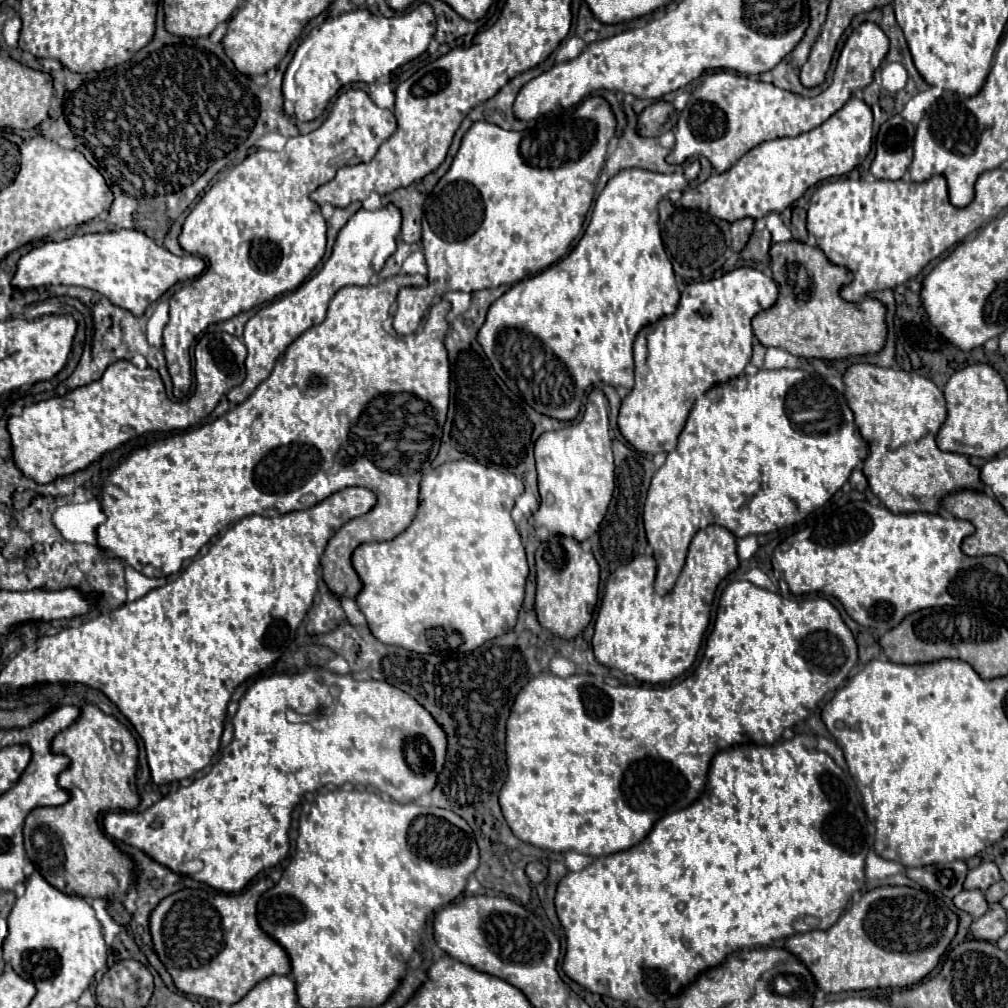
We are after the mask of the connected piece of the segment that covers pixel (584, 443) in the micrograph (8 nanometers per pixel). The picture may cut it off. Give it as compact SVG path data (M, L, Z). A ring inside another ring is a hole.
M601 390L589 394L581 422L539 436L535 442L535 460L541 504L529 518L529 524L533 528L547 528L549 534L571 536L573 540L585 542L599 530L615 486L607 398Z

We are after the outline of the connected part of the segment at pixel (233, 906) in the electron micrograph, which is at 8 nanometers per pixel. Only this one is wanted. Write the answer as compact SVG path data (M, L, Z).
M261 878L239 894L183 888L157 904L151 912L155 952L181 992L235 1004L263 978L291 972L285 948L257 922L259 896L271 886L271 878Z

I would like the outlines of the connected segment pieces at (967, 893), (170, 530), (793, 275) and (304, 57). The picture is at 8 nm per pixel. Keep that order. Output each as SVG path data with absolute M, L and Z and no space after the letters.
M961 890L955 898L953 898L955 906L965 910L967 914L971 914L973 918L983 916L983 912L987 912L987 908L991 908L989 900L985 898L985 892L979 890Z
M397 274L391 278L385 278L383 282L379 282L377 286L345 286L341 288L327 310L327 316L321 324L309 328L307 332L303 332L285 352L283 356L277 360L271 376L261 382L257 386L257 390L243 402L237 404L235 408L231 408L229 412L225 412L221 418L217 418L211 424L205 424L199 428L189 429L189 432L181 432L175 436L167 436L161 438L153 444L149 444L147 448L135 450L133 454L127 456L125 462L119 464L119 468L115 468L107 478L101 480L101 498L103 498L103 510L107 514L107 522L101 524L97 528L97 544L105 550L111 550L117 558L125 560L129 566L133 566L135 570L139 570L145 576L157 576L157 578L165 578L169 574L175 574L181 570L185 560L191 560L199 554L199 550L213 538L217 536L223 528L227 528L229 524L251 516L251 514L259 514L259 516L273 516L271 512L279 512L279 514L287 514L287 512L295 512L295 510L303 510L309 508L313 504L317 504L319 500L331 496L333 492L337 492L339 488L347 488L347 486L363 486L369 488L371 492L375 492L377 500L377 508L373 508L371 512L363 514L357 520L347 522L341 528L341 536L333 536L323 552L321 558L321 570L323 570L323 582L327 584L329 592L335 598L355 598L363 584L359 580L359 576L349 576L349 558L353 554L353 550L359 544L365 542L385 542L385 540L393 540L397 534L401 534L411 520L415 518L417 512L417 504L419 504L419 482L421 476L425 474L425 468L431 466L429 462L429 454L433 448L433 458L435 452L439 448L441 442L441 434L443 434L443 422L447 416L447 406L449 406L449 358L447 358L447 350L445 350L445 330L449 328L449 322L445 320L445 316L429 316L423 330L409 334L409 336L391 336L389 332L383 330L383 322L389 318L389 310L393 300L397 298L399 288L403 286L427 286L427 278L425 276L405 276L405 274Z
M797 240L773 244L771 260L773 260L771 262L773 280L779 286L779 298L773 308L753 318L753 332L765 348L775 346L787 350L793 356L819 358L819 360L845 360L849 356L865 356L883 350L887 342L887 322L885 322L887 308L877 298L863 298L861 302L855 304L845 302L839 292L853 280L853 274L847 268L831 264L819 248L811 248L809 244L801 244Z
M419 4L415 10L393 18L375 16L369 10L353 10L337 18L327 18L299 44L283 78L283 96L293 102L299 122L315 120L325 112L329 100L341 86L351 82L371 84L391 74L395 68L423 54L433 34L435 14L429 4Z

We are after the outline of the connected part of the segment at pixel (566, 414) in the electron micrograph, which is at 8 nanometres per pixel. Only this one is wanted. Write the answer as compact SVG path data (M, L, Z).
M629 168L615 174L597 196L591 222L571 254L545 268L541 274L517 282L491 304L487 320L477 334L477 342L497 376L535 412L569 422L579 414L581 394L587 386L605 382L613 388L633 388L635 336L643 326L675 312L679 304L675 274L665 254L657 224L657 204L659 200L671 199L672 191L683 192L687 186L688 182L681 173L659 174Z

